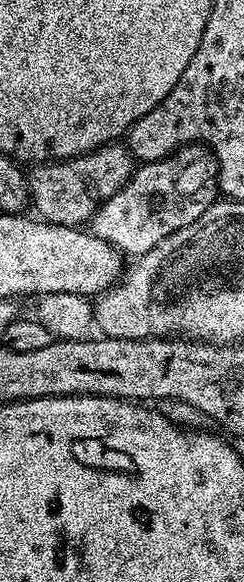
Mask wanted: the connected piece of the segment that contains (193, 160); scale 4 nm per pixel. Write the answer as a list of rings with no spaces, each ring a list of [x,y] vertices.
[[[201,142],[191,143],[179,147],[172,155],[165,155],[162,159],[135,166],[134,174],[130,176],[129,181],[115,195],[108,197],[108,201],[90,218],[88,230],[90,234],[100,237],[100,241],[108,241],[108,245],[121,251],[123,256],[137,257],[148,253],[148,249],[160,245],[164,237],[172,237],[176,229],[192,225],[192,221],[203,215],[219,195],[218,163],[214,159],[213,151]]]

